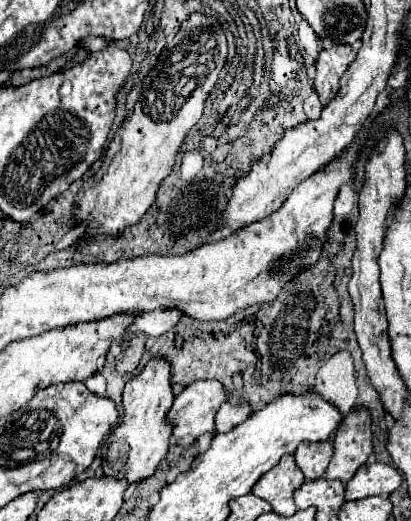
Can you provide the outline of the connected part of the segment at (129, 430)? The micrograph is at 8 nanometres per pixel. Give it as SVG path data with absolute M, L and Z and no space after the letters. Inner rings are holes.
M153 359L149 361L139 375L127 381L123 389L123 417L121 423L111 431L111 435L105 439L105 443L125 439L131 447L129 459L122 467L119 475L127 479L127 483L139 483L151 477L161 463L161 459L167 455L171 429L165 423L165 415L173 403L173 391L171 391L171 367L165 359Z

